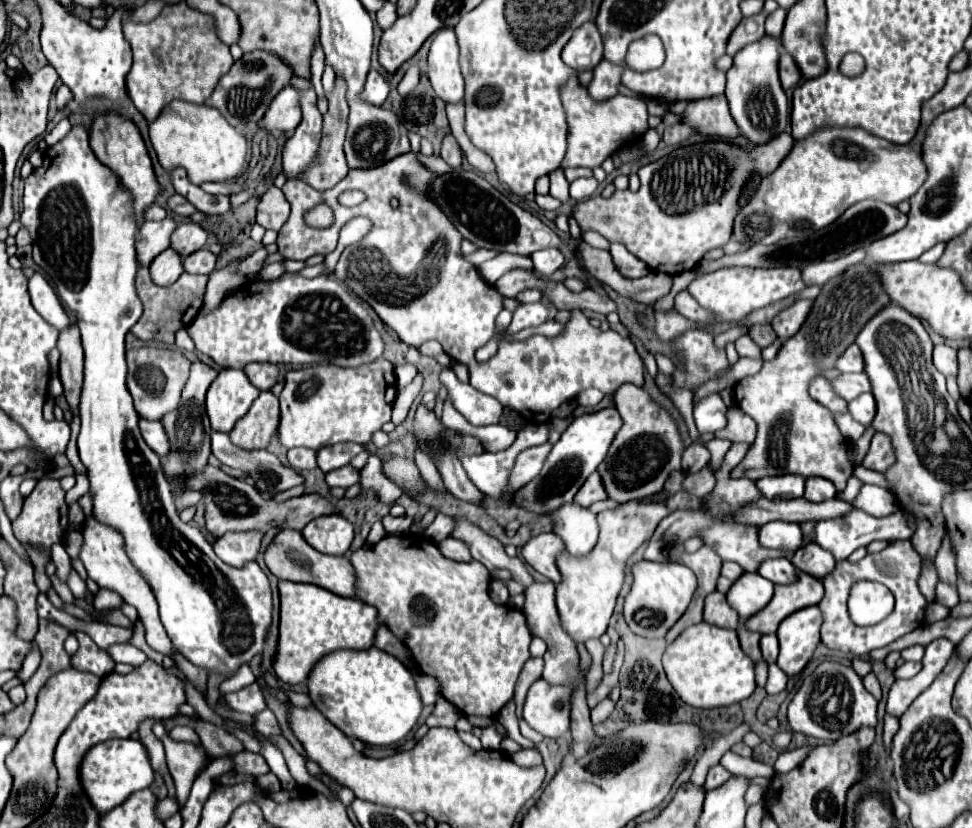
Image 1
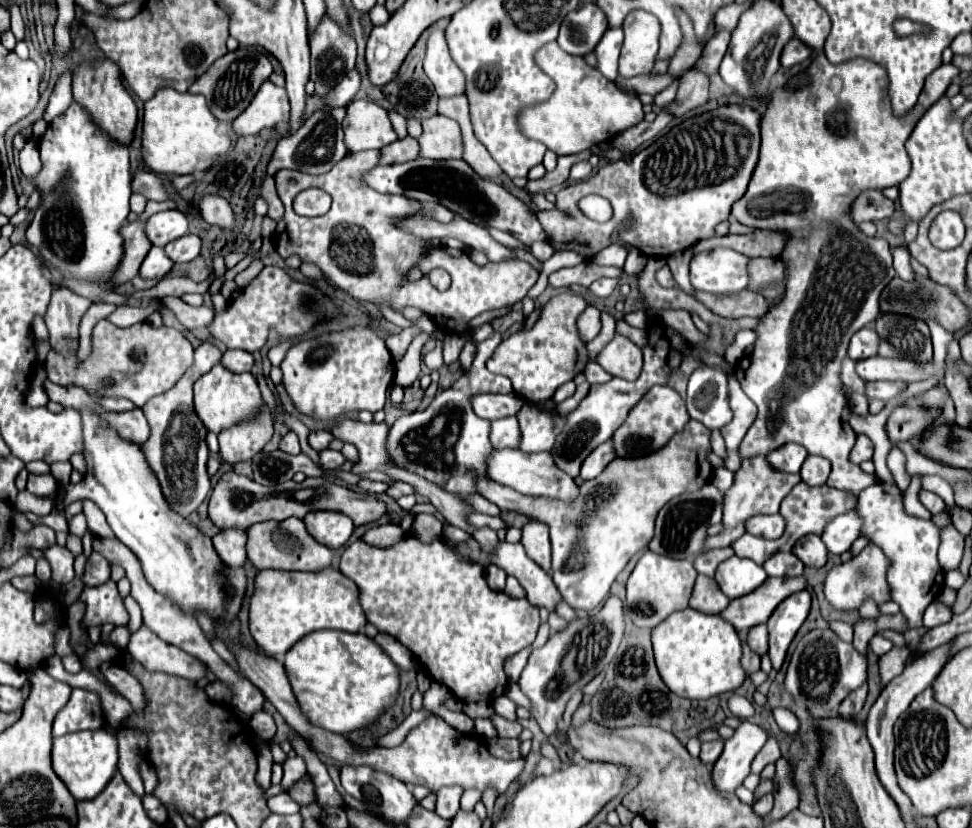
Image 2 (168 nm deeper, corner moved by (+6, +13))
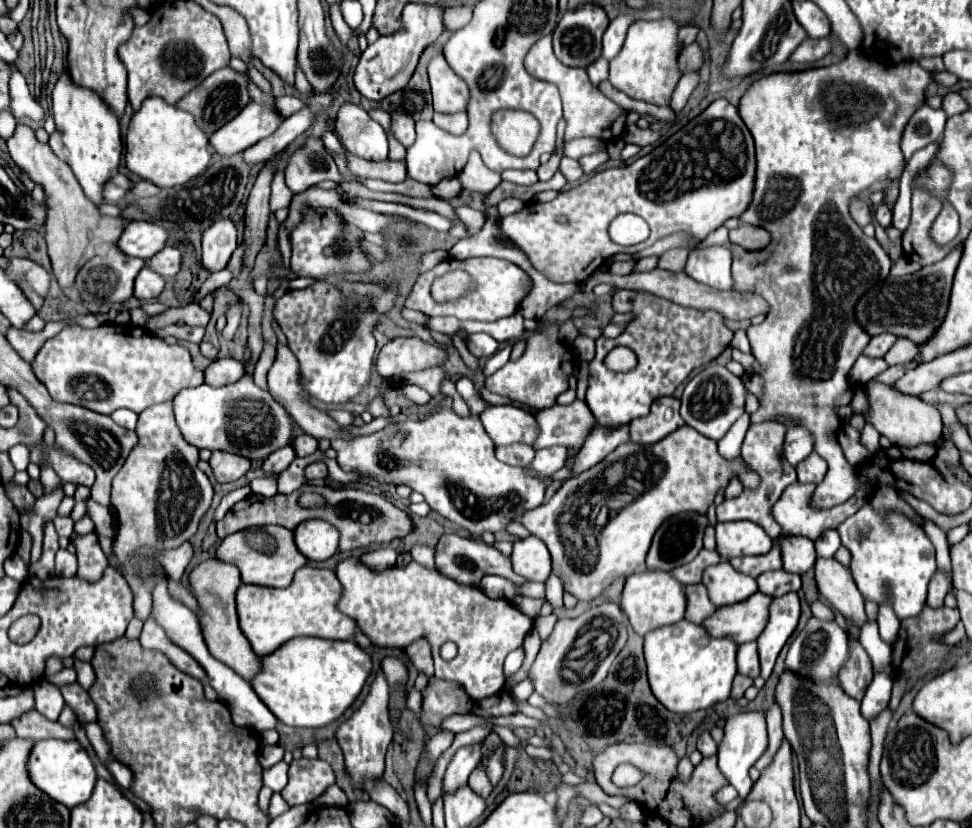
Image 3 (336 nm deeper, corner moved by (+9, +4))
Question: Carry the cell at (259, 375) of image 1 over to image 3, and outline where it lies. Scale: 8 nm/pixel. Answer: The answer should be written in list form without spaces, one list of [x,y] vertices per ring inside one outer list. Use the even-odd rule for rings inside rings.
[[[218,358],[204,370],[204,376],[206,376],[204,380],[206,384],[228,386],[244,376],[244,364],[234,358]]]

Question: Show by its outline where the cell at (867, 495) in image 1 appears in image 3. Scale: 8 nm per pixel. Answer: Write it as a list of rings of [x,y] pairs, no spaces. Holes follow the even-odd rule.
[[[868,502],[844,524],[840,524],[838,534],[842,538],[842,544],[852,554],[850,570],[858,590],[866,600],[876,604],[890,600],[898,620],[914,618],[922,612],[926,604],[928,584],[936,574],[934,546],[922,526],[912,524],[912,520],[908,520],[908,516],[902,516],[900,512],[876,512],[876,508]]]

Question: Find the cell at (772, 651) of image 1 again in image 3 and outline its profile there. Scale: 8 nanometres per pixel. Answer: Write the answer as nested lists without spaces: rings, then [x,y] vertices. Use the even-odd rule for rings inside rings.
[[[746,642],[738,646],[738,672],[756,678],[760,674],[760,662],[758,662],[758,644]]]

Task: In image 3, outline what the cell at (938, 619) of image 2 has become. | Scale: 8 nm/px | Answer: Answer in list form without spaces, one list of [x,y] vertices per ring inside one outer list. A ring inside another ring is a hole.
[[[936,572],[936,576],[932,578],[932,584],[928,586],[928,606],[930,608],[942,608],[944,606],[944,598],[948,594],[948,576],[940,576],[940,572]]]

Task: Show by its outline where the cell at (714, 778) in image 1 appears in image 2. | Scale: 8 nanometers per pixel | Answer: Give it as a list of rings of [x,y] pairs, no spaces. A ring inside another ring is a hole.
[[[709,741],[709,743],[703,743],[701,745],[701,761],[705,763],[715,763],[719,759],[723,751],[723,741]]]

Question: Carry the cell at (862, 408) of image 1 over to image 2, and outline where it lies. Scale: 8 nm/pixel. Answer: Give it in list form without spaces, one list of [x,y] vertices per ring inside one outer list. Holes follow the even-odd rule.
[[[871,381],[871,383],[867,383],[865,395],[869,399],[883,399],[887,403],[889,399],[897,397],[905,389],[907,389],[907,383],[903,383],[903,381]]]

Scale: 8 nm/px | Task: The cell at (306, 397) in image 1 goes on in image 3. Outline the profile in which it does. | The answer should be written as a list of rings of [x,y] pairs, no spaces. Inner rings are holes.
[[[316,282],[304,290],[290,290],[276,302],[274,316],[300,362],[300,384],[310,398],[344,406],[362,394],[374,366],[376,340],[372,330],[378,318],[394,306],[394,298],[396,290],[376,284]]]

